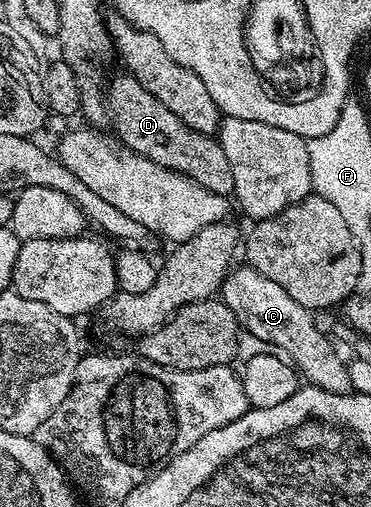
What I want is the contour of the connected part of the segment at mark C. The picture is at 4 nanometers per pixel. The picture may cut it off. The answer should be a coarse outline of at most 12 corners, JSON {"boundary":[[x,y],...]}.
{"boundary":[[241,264],[218,294],[309,385],[351,391],[315,313]]}

